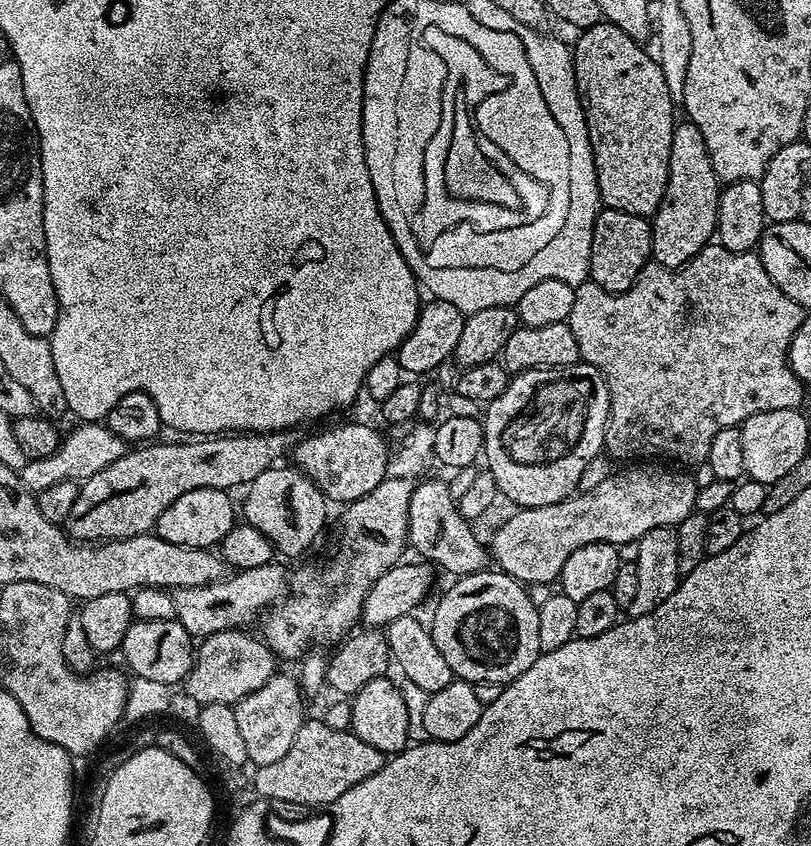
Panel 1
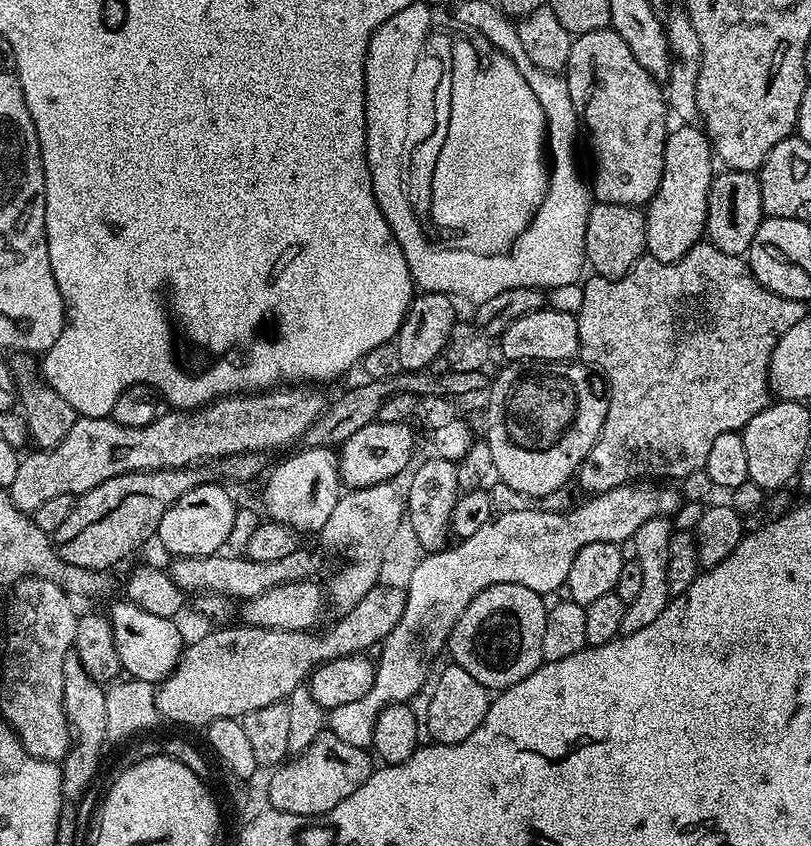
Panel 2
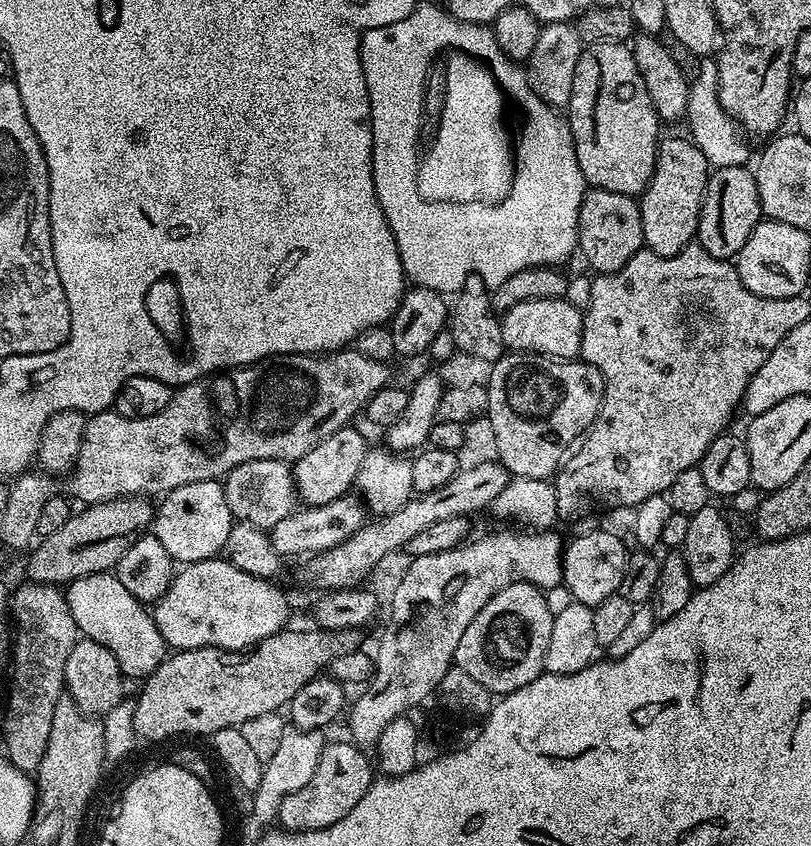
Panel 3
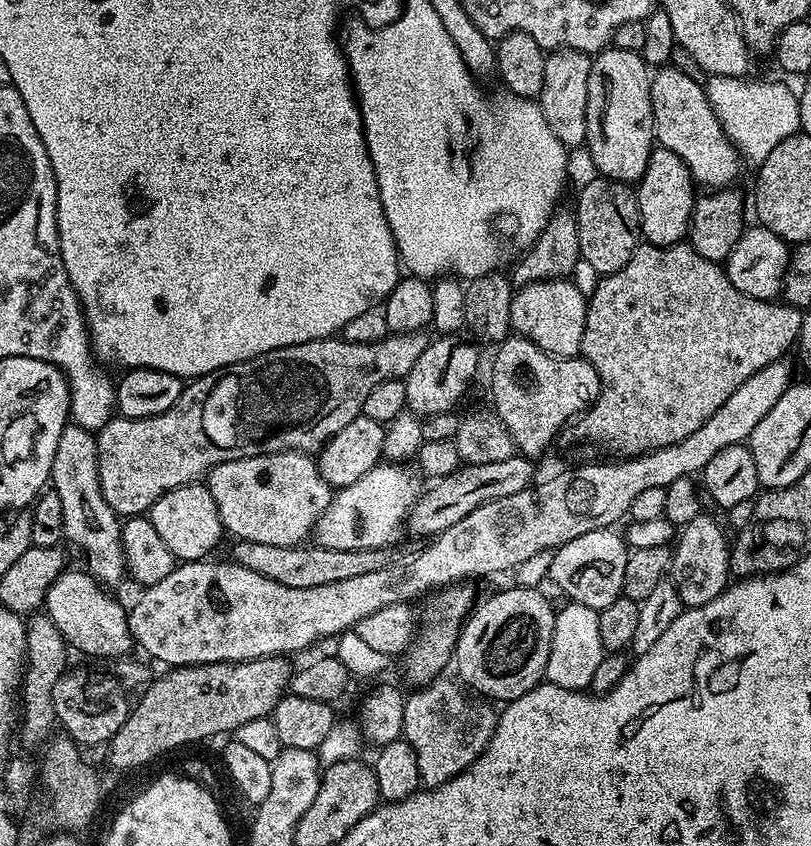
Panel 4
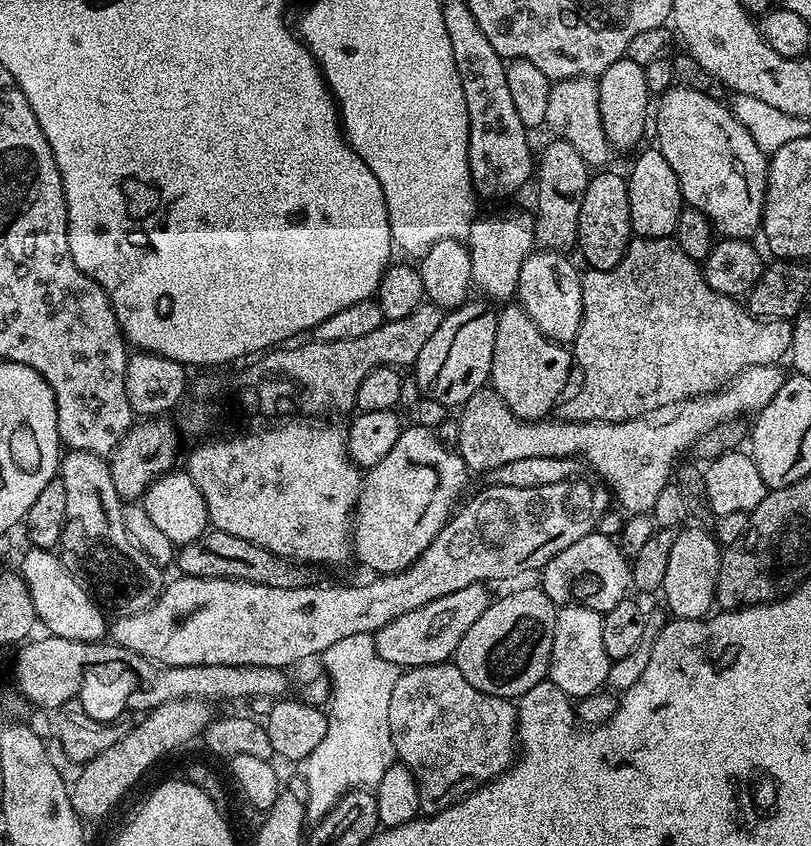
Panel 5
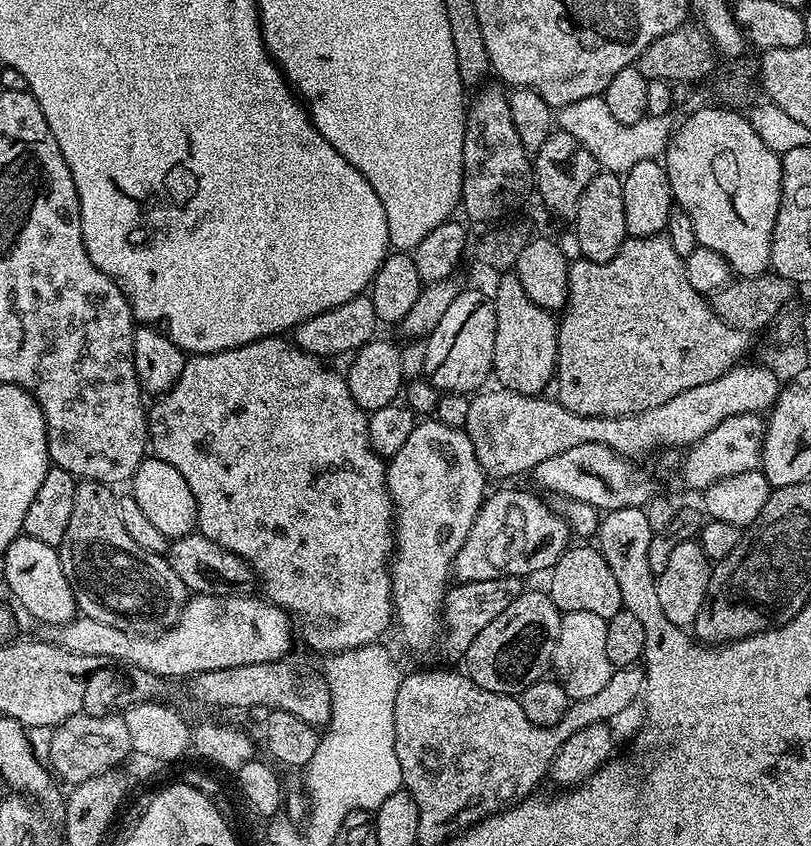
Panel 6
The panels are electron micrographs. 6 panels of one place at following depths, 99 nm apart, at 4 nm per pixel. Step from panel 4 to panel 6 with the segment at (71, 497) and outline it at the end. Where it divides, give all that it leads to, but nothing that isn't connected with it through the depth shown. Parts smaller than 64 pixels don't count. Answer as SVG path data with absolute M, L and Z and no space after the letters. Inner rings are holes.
M80 480L76 486L70 526L66 526L66 538L62 538L58 551L62 574L70 582L77 609L95 620L110 621L117 619L116 612L132 612L135 608L179 609L189 599L187 586L164 556L142 550L126 534L120 501L112 492L109 485L96 480Z

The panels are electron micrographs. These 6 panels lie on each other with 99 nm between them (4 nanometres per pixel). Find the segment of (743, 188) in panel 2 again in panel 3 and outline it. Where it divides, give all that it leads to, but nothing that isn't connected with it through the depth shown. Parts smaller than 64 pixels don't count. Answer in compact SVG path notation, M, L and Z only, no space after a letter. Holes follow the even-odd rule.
M748 166L715 169L708 177L702 210L698 218L696 240L700 247L719 260L731 261L746 246L746 238L760 225L762 213L758 198L756 173Z

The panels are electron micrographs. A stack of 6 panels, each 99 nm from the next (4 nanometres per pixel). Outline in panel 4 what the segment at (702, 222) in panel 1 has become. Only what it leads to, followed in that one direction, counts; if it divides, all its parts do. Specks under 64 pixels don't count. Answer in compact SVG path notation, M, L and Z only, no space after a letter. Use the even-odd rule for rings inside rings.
M653 147L646 170L634 191L640 215L640 234L647 243L665 248L681 243L689 235L692 207L698 199L698 188L686 162L682 162L682 158L674 154L674 150Z

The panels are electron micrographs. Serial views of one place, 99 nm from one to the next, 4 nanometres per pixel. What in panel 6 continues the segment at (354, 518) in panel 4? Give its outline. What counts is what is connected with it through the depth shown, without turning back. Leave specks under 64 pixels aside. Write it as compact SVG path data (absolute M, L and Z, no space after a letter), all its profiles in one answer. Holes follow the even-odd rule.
M434 418L421 419L416 428L410 430L410 438L406 438L402 450L398 450L398 454L387 461L386 471L388 492L392 495L395 509L394 555L390 560L394 616L409 646L424 648L431 642L432 636L441 635L442 609L450 587L452 563L458 550L462 550L462 542L466 534L470 534L470 526L474 526L474 518L486 499L486 475L475 457L471 438L464 428L446 426Z

